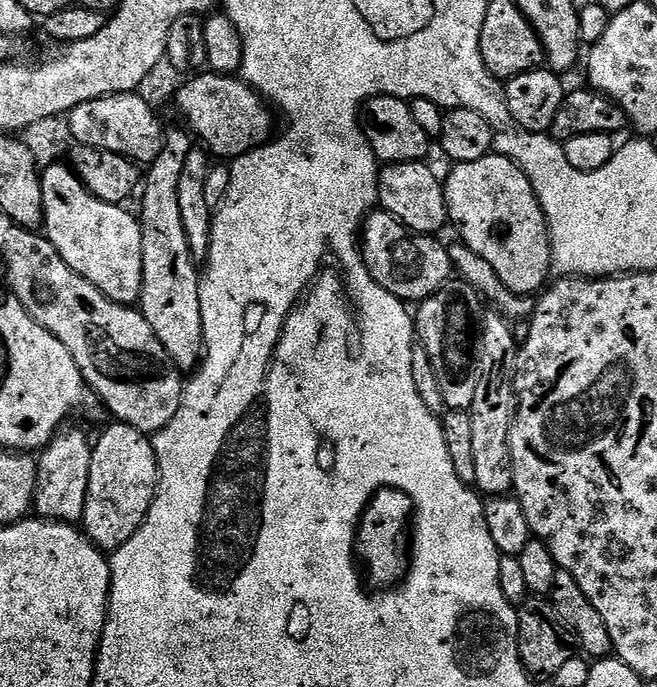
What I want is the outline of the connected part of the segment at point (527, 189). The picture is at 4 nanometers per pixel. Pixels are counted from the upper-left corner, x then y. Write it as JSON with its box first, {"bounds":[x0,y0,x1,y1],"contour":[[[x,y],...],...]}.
{"bounds":[443,154,552,296],"contour":[[[495,154],[478,158],[478,162],[453,163],[451,167],[452,173],[443,181],[444,197],[451,227],[460,231],[463,247],[486,261],[517,296],[539,293],[545,287],[544,279],[550,276],[552,243],[528,175],[512,160]]]}

